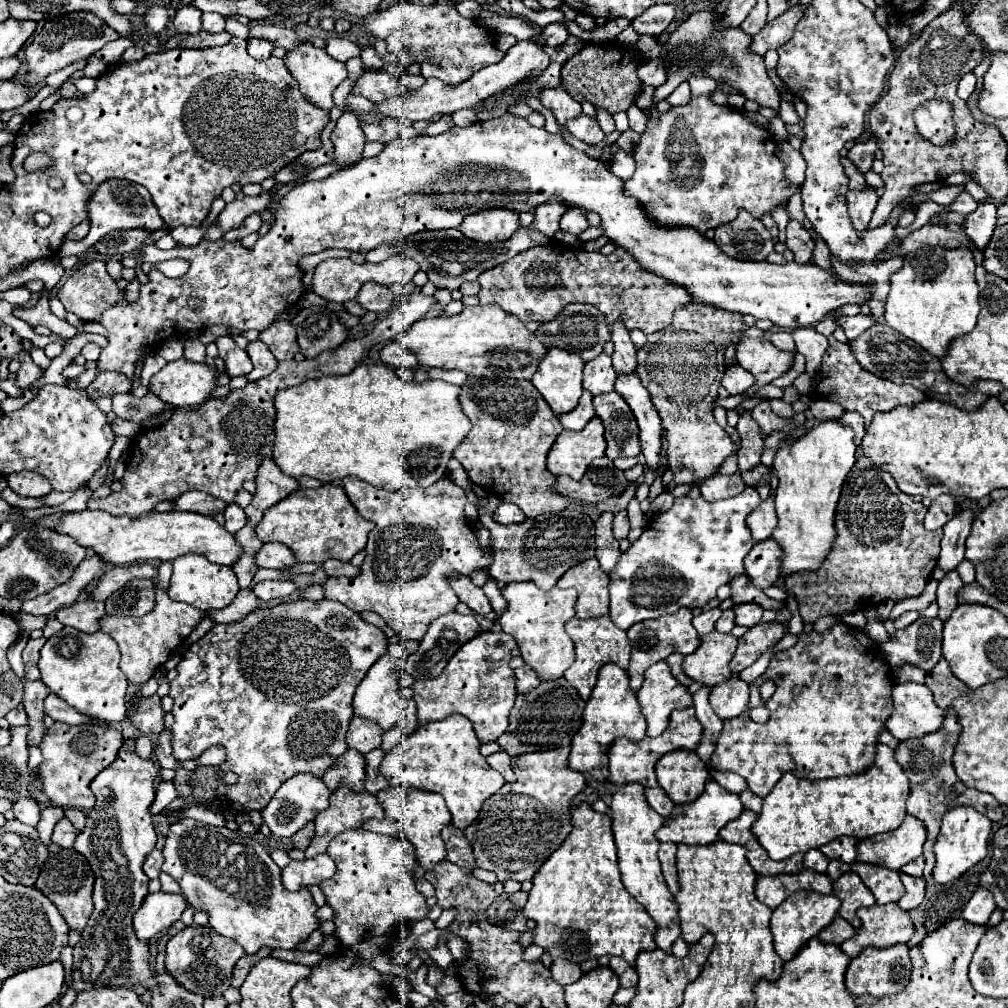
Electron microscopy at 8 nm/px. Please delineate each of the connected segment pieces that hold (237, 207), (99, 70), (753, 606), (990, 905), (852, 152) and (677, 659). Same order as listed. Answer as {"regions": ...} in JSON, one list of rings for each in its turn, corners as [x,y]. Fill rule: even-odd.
{"regions":[[[[261,193],[259,197],[245,197],[243,201],[235,199],[233,203],[229,203],[229,205],[219,213],[219,217],[215,219],[215,223],[217,223],[217,227],[219,227],[223,233],[227,233],[229,229],[237,229],[247,215],[257,213],[257,211],[263,211],[265,205],[269,203],[269,199],[271,199],[271,193]]],[[[91,56],[87,60],[87,64],[84,68],[84,76],[97,78],[105,71],[105,68],[106,64],[104,61],[95,56]]],[[[743,603],[743,605],[735,605],[735,623],[737,625],[745,625],[745,627],[753,627],[761,621],[763,609],[757,603]]],[[[977,887],[975,895],[967,901],[967,905],[963,909],[963,919],[971,921],[975,925],[987,925],[993,909],[995,909],[995,901],[993,901],[991,891],[985,891],[983,887]]],[[[871,135],[869,141],[857,141],[851,149],[849,149],[849,159],[857,165],[857,169],[861,173],[867,173],[871,169],[871,163],[873,163],[873,155],[875,151],[879,149],[879,141],[875,135]]],[[[673,653],[673,655],[669,655],[665,661],[671,665],[671,673],[677,677],[679,683],[683,683],[685,687],[689,687],[689,685],[693,683],[693,679],[687,679],[687,675],[683,675],[683,669],[681,669],[681,665],[683,665],[683,655]]]]}

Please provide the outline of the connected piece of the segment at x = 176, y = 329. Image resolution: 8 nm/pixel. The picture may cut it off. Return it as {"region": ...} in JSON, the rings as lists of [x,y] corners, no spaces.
{"region":[[[505,113],[501,117],[489,121],[477,121],[469,127],[451,127],[451,131],[435,135],[435,137],[397,137],[393,143],[385,145],[385,149],[371,159],[361,159],[359,163],[341,169],[327,179],[305,181],[295,185],[283,199],[275,213],[275,223],[269,233],[259,237],[251,247],[243,247],[241,241],[201,241],[197,247],[173,247],[169,251],[155,247],[155,265],[173,257],[183,257],[191,263],[189,271],[179,279],[165,277],[157,267],[149,273],[149,283],[141,285],[141,297],[133,305],[125,299],[119,301],[113,309],[103,313],[103,325],[109,331],[109,345],[101,349],[99,369],[119,371],[133,379],[135,363],[143,357],[145,345],[155,345],[161,339],[189,333],[191,329],[205,329],[211,325],[225,325],[239,331],[257,329],[265,331],[275,317],[291,307],[303,295],[303,271],[297,267],[301,255],[319,253],[329,247],[345,247],[349,251],[371,251],[383,243],[403,243],[407,235],[425,231],[425,229],[451,229],[459,227],[463,217],[489,207],[503,207],[515,213],[535,211],[539,203],[547,199],[559,199],[567,203],[571,209],[579,209],[585,215],[597,213],[601,217],[603,235],[623,247],[633,259],[645,269],[663,279],[671,279],[679,283],[693,301],[713,305],[723,311],[735,311],[741,315],[753,315],[755,319],[769,319],[777,327],[797,329],[809,327],[821,321],[833,309],[839,309],[845,303],[865,303],[871,299],[869,291],[859,285],[847,283],[839,279],[839,275],[831,275],[817,267],[815,263],[785,263],[771,265],[767,261],[737,261],[725,255],[713,239],[699,235],[693,227],[667,227],[655,223],[623,191],[623,179],[615,177],[607,165],[599,159],[591,159],[587,153],[575,151],[561,135],[551,135],[545,129],[533,127],[527,117],[517,117],[513,113]]]}

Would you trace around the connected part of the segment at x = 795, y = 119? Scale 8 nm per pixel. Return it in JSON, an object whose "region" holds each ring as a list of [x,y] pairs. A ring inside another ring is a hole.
{"region":[[[782,101],[780,108],[778,115],[785,124],[798,124],[800,118],[794,109],[792,101]]]}

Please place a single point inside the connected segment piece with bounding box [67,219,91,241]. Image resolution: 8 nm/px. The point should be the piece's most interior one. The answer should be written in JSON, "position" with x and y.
{"position":[77,233]}

